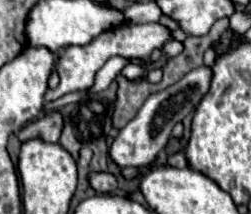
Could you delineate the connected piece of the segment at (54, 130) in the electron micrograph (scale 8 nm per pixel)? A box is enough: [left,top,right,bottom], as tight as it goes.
[17,111,63,143]

